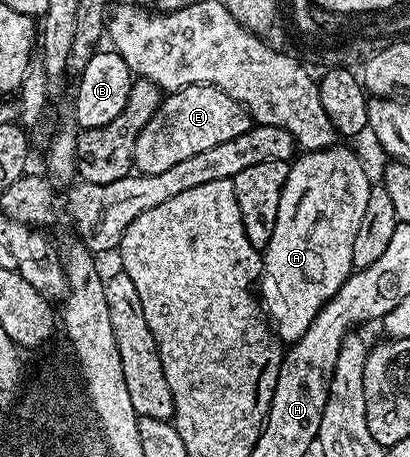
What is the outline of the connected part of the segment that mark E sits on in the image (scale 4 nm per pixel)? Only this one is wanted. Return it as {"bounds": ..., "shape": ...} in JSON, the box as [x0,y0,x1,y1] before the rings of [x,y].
{"bounds":[133,86,251,174],"shape":[[[189,86],[167,93],[152,120],[136,136],[133,169],[140,174],[159,174],[200,152],[208,152],[208,148],[216,148],[216,144],[244,136],[251,125],[250,113],[215,86]]]}

